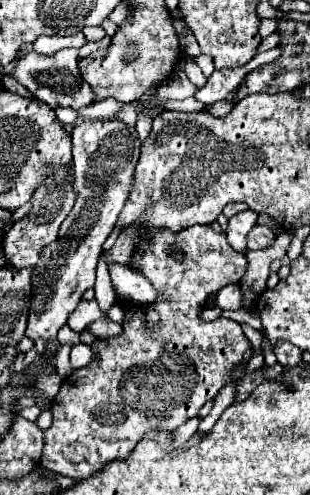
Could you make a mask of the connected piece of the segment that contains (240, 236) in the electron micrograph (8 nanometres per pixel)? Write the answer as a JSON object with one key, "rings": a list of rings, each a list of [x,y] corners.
{"rings":[[[246,210],[246,212],[240,212],[240,214],[234,214],[228,222],[228,230],[226,230],[226,238],[230,240],[230,246],[236,250],[236,252],[242,252],[246,254],[248,248],[246,248],[246,234],[248,230],[256,224],[256,212],[252,210]]]}

